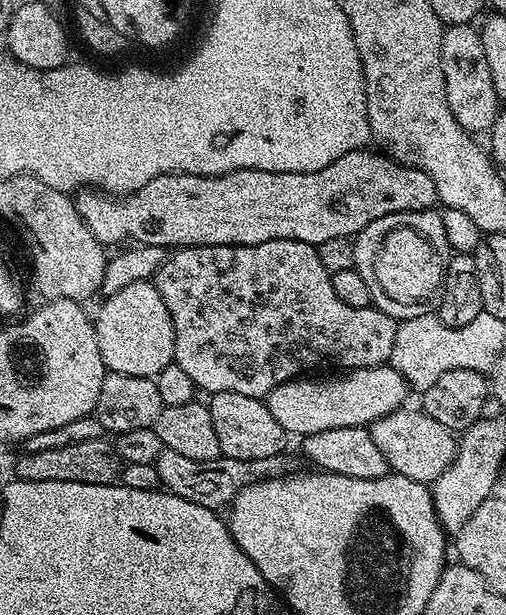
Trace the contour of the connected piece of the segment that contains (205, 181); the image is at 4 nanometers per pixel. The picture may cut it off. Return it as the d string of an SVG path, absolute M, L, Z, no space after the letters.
M362 148L347 152L347 156L339 156L335 164L327 164L327 168L319 168L319 172L236 170L215 178L202 174L160 174L134 194L114 196L85 188L76 195L75 201L79 216L87 228L91 228L95 240L106 248L132 242L138 246L155 244L166 248L254 246L271 240L295 240L316 247L323 244L323 240L352 239L360 230L367 228L367 224L383 216L402 214L408 210L432 210L436 196L435 184L427 172L394 162L376 149Z

